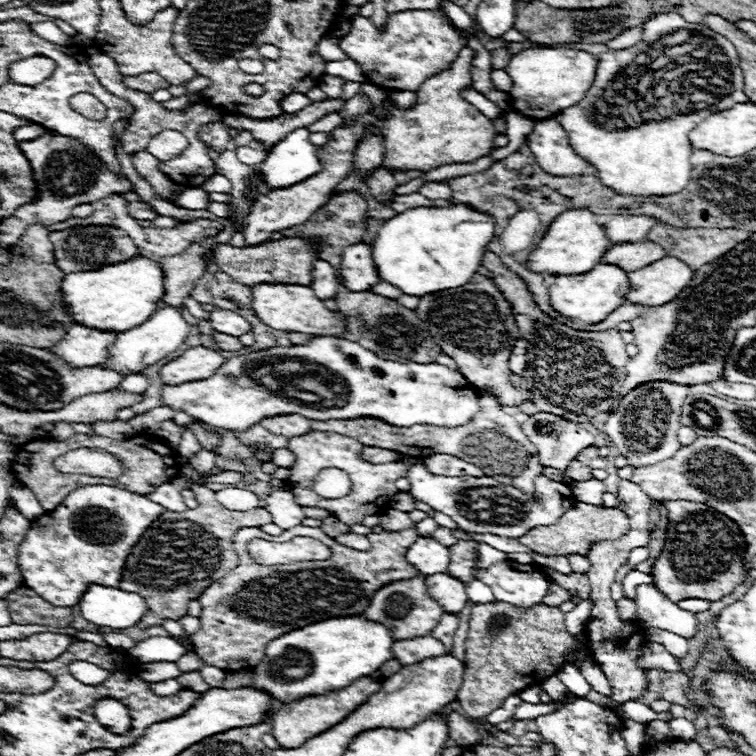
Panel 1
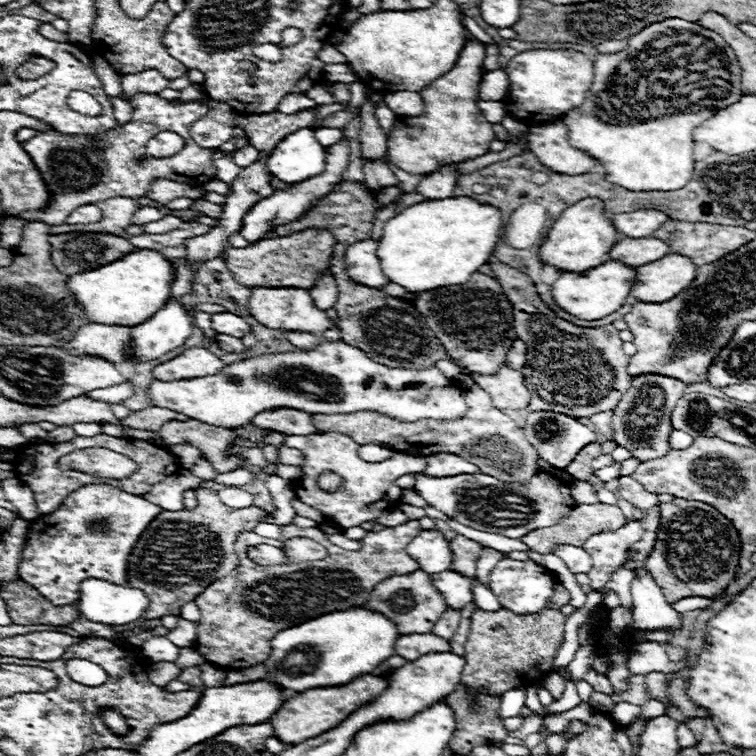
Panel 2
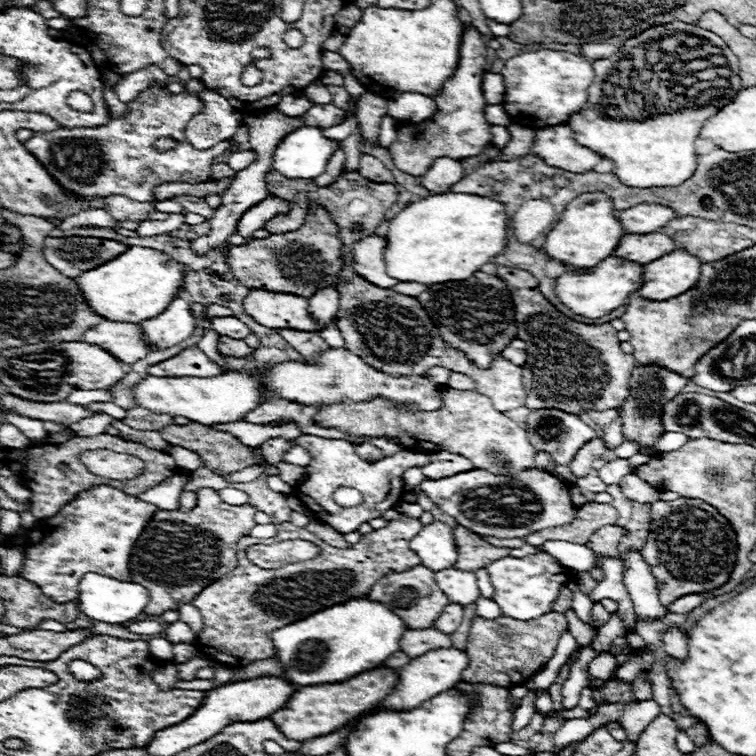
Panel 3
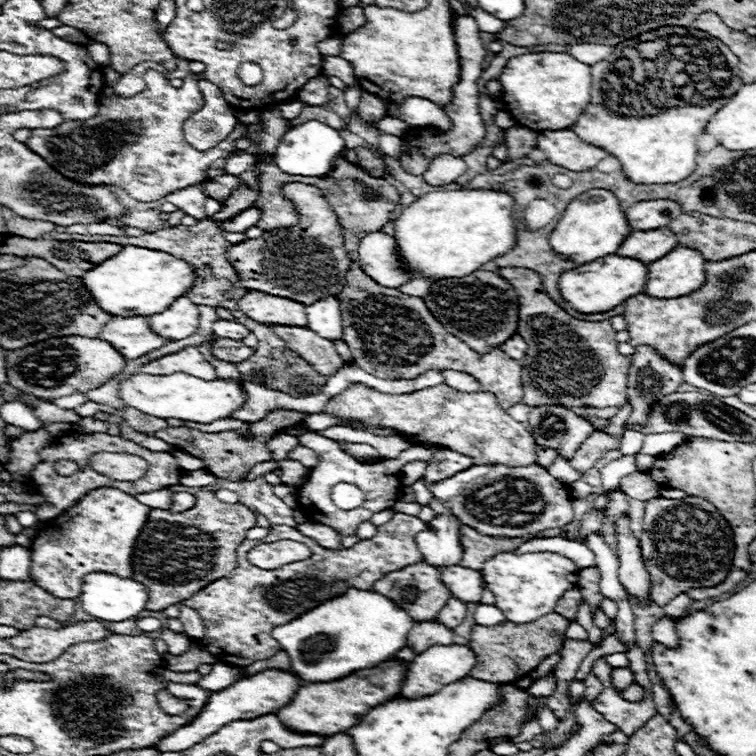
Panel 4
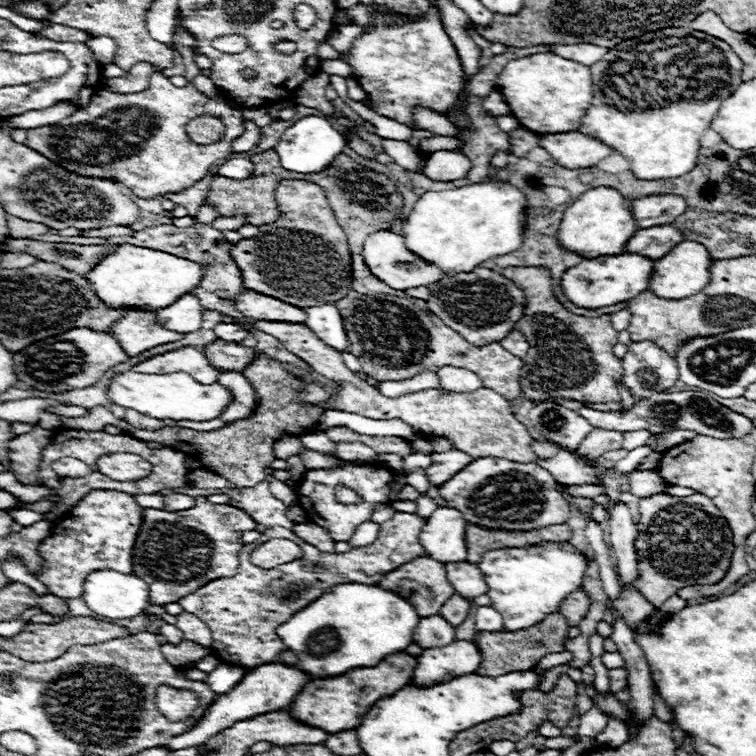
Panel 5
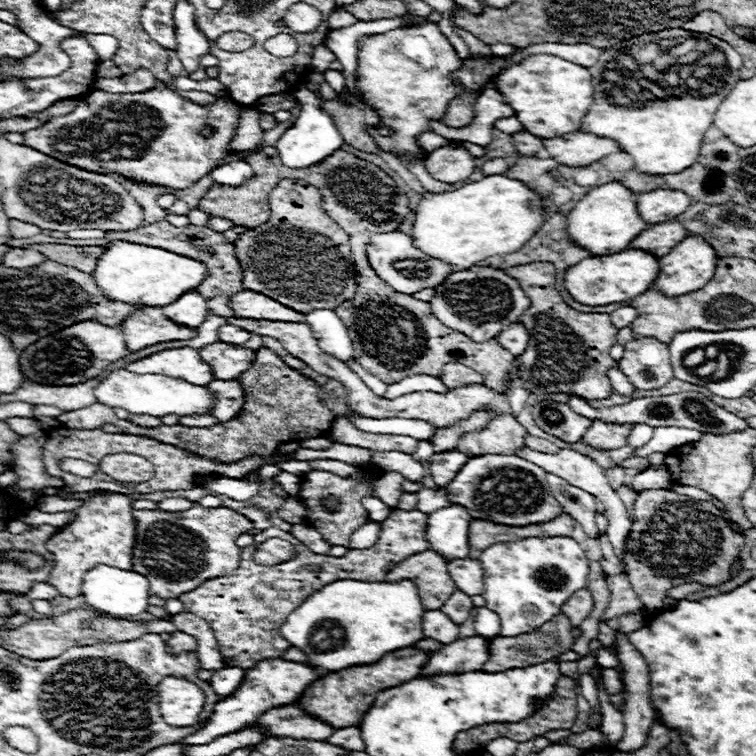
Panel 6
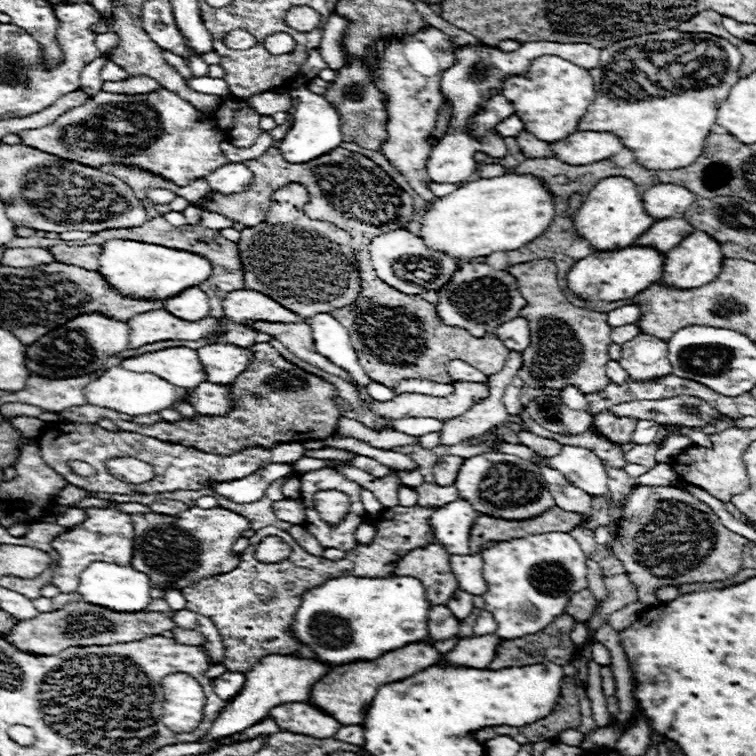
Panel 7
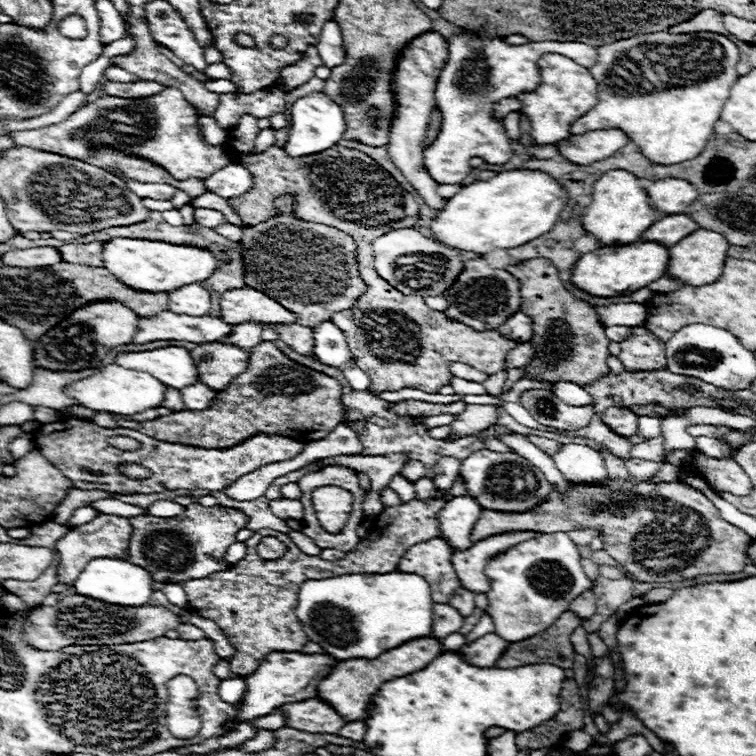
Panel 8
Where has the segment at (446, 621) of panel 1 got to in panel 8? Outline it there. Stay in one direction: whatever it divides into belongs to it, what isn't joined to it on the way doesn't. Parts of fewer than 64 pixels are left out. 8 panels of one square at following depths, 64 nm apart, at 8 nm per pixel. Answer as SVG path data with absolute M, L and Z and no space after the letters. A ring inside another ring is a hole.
M458 588L456 596L452 596L452 600L448 602L450 606L454 606L462 616L468 616L476 606L474 606L474 594L468 592L466 588Z

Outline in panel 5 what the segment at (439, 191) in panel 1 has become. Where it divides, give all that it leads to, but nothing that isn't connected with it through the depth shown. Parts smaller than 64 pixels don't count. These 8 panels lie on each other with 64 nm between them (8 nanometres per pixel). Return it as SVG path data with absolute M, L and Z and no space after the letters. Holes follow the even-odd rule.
M438 150L428 156L424 174L434 182L454 182L458 178L464 178L470 168L472 164L462 152Z

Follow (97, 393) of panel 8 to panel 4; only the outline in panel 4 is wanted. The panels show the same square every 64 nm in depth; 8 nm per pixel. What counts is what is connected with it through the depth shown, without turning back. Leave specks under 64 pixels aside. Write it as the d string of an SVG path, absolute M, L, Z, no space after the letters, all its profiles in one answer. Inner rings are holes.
M136 374L124 384L120 384L120 396L122 400L138 408L146 414L158 416L158 418L178 418L188 422L200 422L210 424L214 420L230 418L236 408L242 408L246 402L246 392L240 382L236 380L202 380L196 376L152 376L152 374Z

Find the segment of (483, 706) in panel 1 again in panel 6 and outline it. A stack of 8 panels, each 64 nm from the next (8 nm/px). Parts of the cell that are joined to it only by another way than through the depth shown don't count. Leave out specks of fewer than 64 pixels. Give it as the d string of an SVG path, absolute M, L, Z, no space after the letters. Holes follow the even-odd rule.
M560 614L552 620L548 620L548 624L542 624L540 628L528 632L528 634L522 634L522 636L494 636L488 640L488 652L490 652L490 658L488 662L484 664L484 672L504 672L504 670L510 670L510 668L526 668L526 666L534 666L534 664L542 664L546 660L552 660L556 658L558 654L566 652L572 648L572 626L570 626L570 620L568 616Z

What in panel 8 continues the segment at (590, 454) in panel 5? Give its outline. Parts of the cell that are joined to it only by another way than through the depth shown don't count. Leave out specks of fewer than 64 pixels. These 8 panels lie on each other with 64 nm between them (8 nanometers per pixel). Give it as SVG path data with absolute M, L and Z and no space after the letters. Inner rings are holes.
M608 408L604 414L602 414L602 422L612 430L616 432L618 436L632 436L636 434L638 430L638 416L632 414L630 410L624 410L624 408Z

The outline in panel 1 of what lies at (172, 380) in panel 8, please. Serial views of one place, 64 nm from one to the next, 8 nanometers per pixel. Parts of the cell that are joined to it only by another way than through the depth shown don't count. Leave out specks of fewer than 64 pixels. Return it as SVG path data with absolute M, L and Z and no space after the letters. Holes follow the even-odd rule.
M196 346L196 348L186 350L176 360L168 362L160 370L160 376L162 376L164 384L170 384L170 386L192 382L192 380L204 380L208 376L214 376L216 370L224 362L226 360L218 352L202 348L202 346Z

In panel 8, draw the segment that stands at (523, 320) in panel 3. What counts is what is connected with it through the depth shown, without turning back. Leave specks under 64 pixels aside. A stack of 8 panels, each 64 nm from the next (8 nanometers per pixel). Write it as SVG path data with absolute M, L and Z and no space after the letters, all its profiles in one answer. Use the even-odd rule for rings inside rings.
M526 260L506 268L520 284L522 306L520 312L532 318L532 344L536 344L536 354L530 364L522 370L524 378L540 382L576 382L580 386L590 386L598 382L606 372L606 358L610 340L606 338L604 324L594 308L586 302L576 300L560 282L558 270L550 260Z

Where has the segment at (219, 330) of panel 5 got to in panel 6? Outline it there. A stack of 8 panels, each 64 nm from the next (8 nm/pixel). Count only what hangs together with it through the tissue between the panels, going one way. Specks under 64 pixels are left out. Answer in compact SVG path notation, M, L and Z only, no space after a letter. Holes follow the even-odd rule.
M224 324L218 328L218 338L228 342L228 344L240 344L242 346L246 340L252 338L252 332L246 332L246 330L236 328L232 324Z

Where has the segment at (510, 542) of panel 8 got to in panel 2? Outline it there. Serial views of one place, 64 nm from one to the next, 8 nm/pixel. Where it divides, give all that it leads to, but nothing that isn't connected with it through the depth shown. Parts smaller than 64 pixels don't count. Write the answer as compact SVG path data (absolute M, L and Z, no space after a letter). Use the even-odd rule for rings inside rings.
M446 570L440 574L432 574L432 584L438 588L438 592L444 596L448 608L456 608L462 610L466 604L472 602L472 578L464 578L458 572Z

